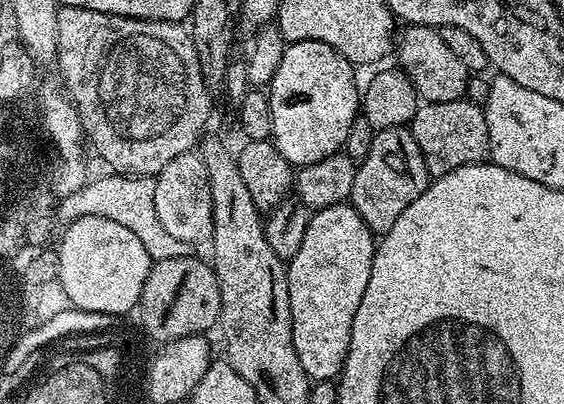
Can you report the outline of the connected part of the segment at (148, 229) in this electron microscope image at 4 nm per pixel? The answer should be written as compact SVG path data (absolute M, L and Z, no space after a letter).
M107 173L107 176L101 179L92 178L83 184L81 189L77 189L69 195L64 195L57 203L57 219L60 224L66 225L77 221L81 217L105 217L107 220L115 221L119 225L132 230L134 234L141 240L141 245L145 247L145 251L149 253L151 259L156 262L165 258L177 257L181 254L181 245L174 236L170 236L170 232L166 231L158 220L157 209L153 202L156 193L156 183L154 176L132 176L120 175L118 173Z

